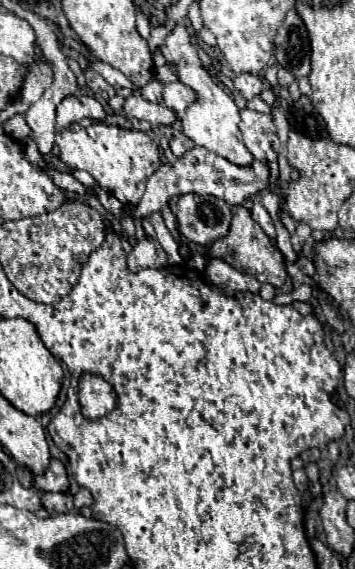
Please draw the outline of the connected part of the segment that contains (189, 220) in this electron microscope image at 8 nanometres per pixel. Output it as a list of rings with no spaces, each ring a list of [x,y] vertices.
[[[181,195],[177,223],[179,233],[189,243],[209,247],[229,233],[231,205],[213,195]]]

